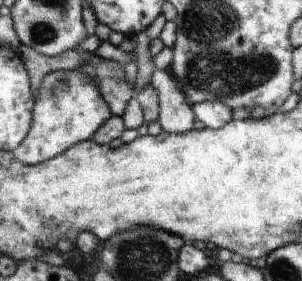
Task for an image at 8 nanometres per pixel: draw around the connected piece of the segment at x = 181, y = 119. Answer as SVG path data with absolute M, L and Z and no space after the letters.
M155 68L152 76L153 89L159 98L158 122L167 133L182 134L194 128L192 106L169 70Z

